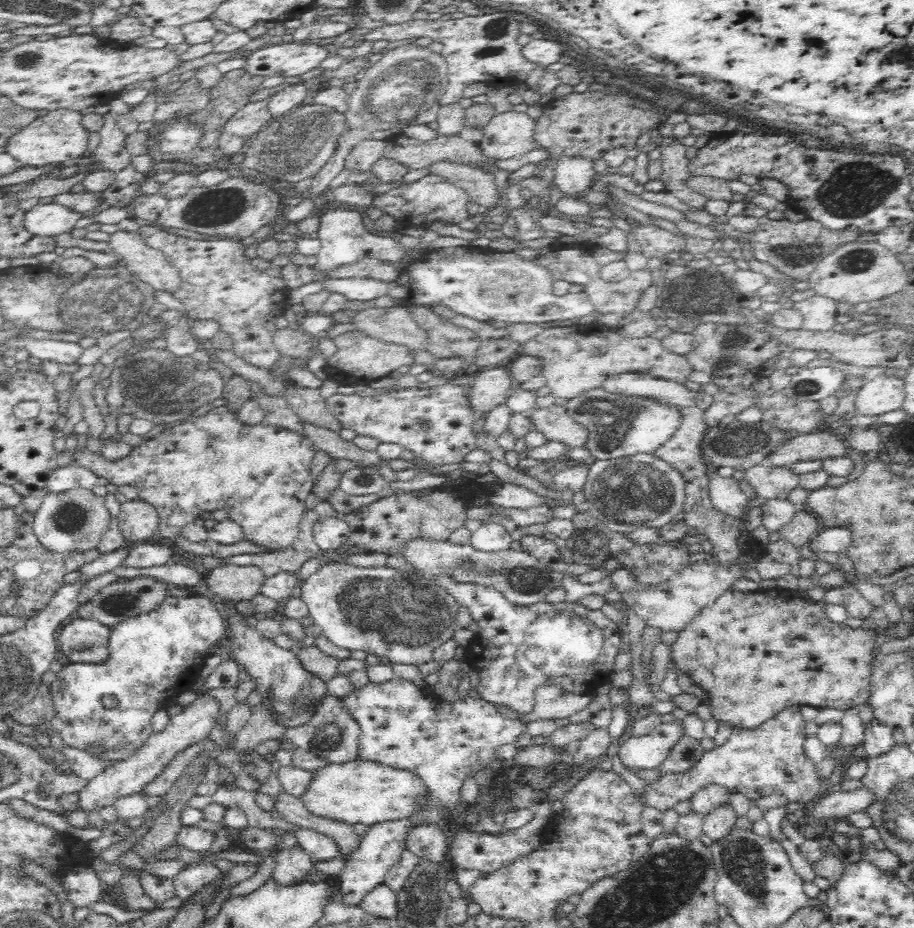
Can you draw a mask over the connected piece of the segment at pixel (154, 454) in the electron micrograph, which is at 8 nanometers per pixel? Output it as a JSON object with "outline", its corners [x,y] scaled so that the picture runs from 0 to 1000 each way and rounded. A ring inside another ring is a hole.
{"outline":[[[243,436],[230,440],[223,447],[216,449],[208,447],[207,450],[189,457],[188,460],[182,461],[174,468],[158,474],[152,481],[147,481],[144,487],[142,487],[138,494],[133,494],[133,496],[116,496],[111,488],[103,489],[96,486],[96,484],[85,481],[81,488],[81,496],[83,500],[101,506],[106,514],[113,513],[117,515],[120,522],[127,522],[127,524],[142,522],[142,524],[148,524],[150,526],[151,537],[162,541],[162,543],[165,543],[172,550],[174,556],[172,575],[178,579],[178,584],[198,577],[201,567],[212,564],[213,559],[218,558],[221,552],[232,552],[233,550],[243,547],[243,550],[247,550],[249,553],[249,560],[258,563],[265,569],[267,582],[293,591],[295,594],[304,594],[315,591],[327,575],[327,566],[334,546],[333,541],[335,541],[335,537],[337,537],[337,532],[339,532],[344,524],[344,516],[339,513],[339,500],[341,500],[341,495],[347,488],[344,483],[345,481],[337,470],[326,468],[321,463],[289,457],[288,455],[282,455],[282,457],[278,457],[278,459],[269,459],[259,452],[259,445],[252,444],[246,436]]]}

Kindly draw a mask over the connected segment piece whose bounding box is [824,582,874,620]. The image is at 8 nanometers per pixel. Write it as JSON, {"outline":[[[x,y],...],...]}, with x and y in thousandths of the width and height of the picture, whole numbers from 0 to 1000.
{"outline":[[[919,627],[902,638],[902,645],[908,651],[925,654],[928,664],[944,668],[956,658],[955,652],[943,642],[933,627]]]}

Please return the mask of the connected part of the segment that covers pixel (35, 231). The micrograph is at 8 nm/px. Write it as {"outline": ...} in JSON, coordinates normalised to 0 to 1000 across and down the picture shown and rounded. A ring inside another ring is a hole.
{"outline":[[[63,219],[40,220],[26,230],[26,245],[37,255],[60,255],[78,251],[90,230],[81,228]]]}

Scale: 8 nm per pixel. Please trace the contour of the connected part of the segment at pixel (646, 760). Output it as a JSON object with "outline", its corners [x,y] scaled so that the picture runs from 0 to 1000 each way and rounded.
{"outline":[[[742,778],[725,779],[709,793],[696,795],[685,792],[677,804],[675,816],[687,829],[721,830],[737,802],[748,793],[748,784]]]}

